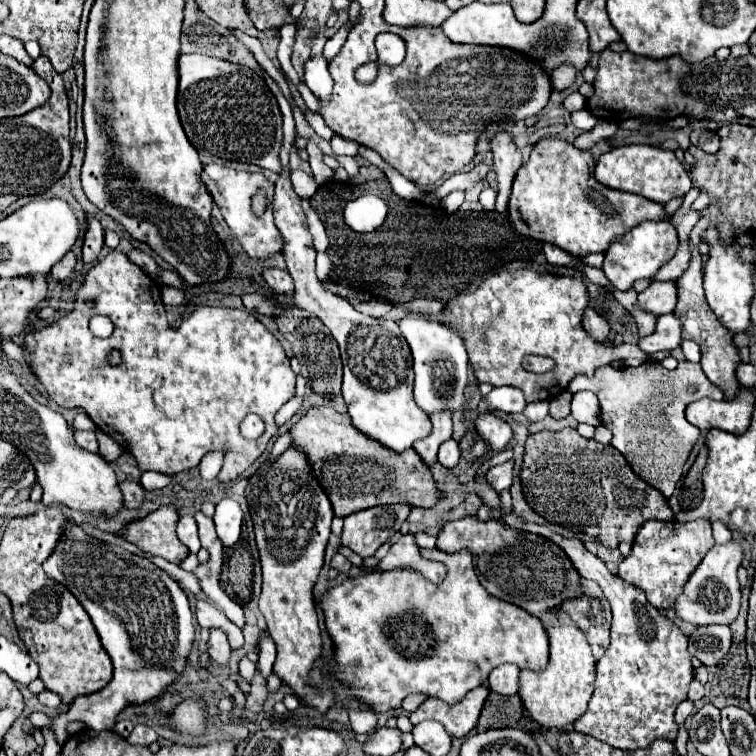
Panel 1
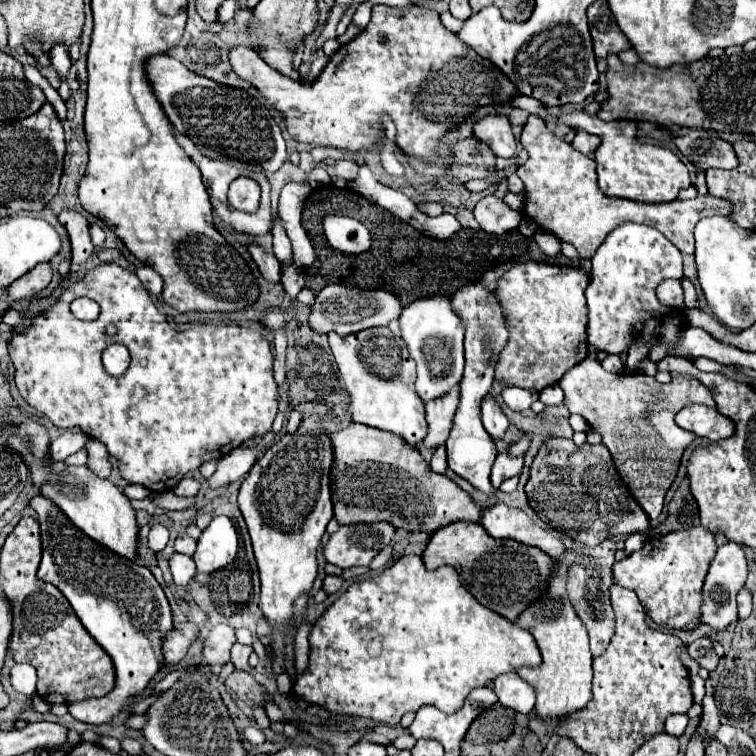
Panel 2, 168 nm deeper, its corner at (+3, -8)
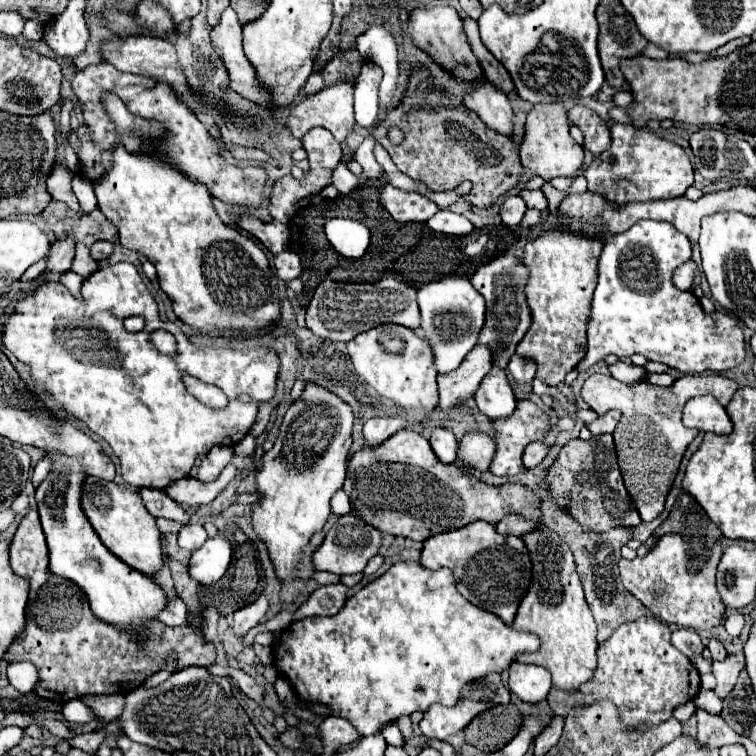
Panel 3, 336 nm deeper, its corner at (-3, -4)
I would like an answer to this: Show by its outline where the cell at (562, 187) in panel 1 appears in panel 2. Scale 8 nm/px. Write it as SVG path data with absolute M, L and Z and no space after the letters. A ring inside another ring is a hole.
M528 116L526 126L520 134L520 144L528 152L528 160L516 170L526 186L524 216L534 220L542 230L552 232L558 240L566 240L576 246L582 258L592 258L596 248L606 236L624 222L638 222L658 228L680 252L694 254L692 230L706 216L730 216L732 204L726 198L696 196L692 200L674 200L664 204L636 204L632 200L610 198L596 184L596 164L592 158L574 150L570 144L560 140L546 128L538 116Z

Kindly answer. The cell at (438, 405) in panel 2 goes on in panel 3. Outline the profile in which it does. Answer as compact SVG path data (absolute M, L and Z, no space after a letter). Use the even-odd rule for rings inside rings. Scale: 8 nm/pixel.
M474 346L474 350L462 360L460 368L446 376L438 376L438 390L440 390L440 410L448 414L470 398L474 398L474 390L478 390L482 378L492 368L492 356L486 346Z

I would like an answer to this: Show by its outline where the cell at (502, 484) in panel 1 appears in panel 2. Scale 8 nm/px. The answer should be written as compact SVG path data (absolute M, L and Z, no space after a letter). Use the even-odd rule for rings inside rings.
M508 448L504 452L498 454L494 466L492 466L492 486L498 488L506 478L514 476L514 474L520 474L524 466L524 456L518 456L518 458L512 458L508 454Z

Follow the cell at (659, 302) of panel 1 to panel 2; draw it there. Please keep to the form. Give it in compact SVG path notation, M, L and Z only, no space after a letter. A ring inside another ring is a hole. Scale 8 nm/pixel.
M664 280L660 282L658 290L656 290L658 300L664 306L672 306L672 308L680 308L684 310L684 298L682 298L682 282L680 280Z

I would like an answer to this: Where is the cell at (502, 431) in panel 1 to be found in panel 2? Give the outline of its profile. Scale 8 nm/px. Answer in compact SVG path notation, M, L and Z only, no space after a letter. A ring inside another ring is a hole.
M486 396L482 402L482 422L492 438L502 438L506 434L508 418L492 396Z

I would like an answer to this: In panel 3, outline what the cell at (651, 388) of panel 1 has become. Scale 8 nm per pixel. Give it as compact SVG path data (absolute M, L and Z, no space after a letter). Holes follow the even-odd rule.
M592 374L586 378L584 386L582 386L582 400L598 414L598 416L604 416L608 410L616 408L622 412L622 418L614 430L614 444L616 444L616 454L618 454L618 466L620 466L620 472L622 472L622 478L624 478L624 484L626 484L626 490L630 494L630 498L634 500L640 516L644 522L652 522L654 518L660 516L660 512L664 510L664 502L666 502L666 496L668 496L668 490L676 478L676 472L678 472L678 466L680 466L680 460L688 448L688 444L698 436L698 430L692 430L692 428L686 428L680 420L682 416L682 408L684 404L694 398L694 396L700 396L700 394L710 394L714 396L722 406L726 406L732 398L732 394L736 392L738 384L730 378L724 378L724 376L708 376L708 374L686 374L686 376L680 376L672 386L664 388L664 386L654 386L650 382L636 382L636 384L622 384L618 382L614 376L610 374Z

